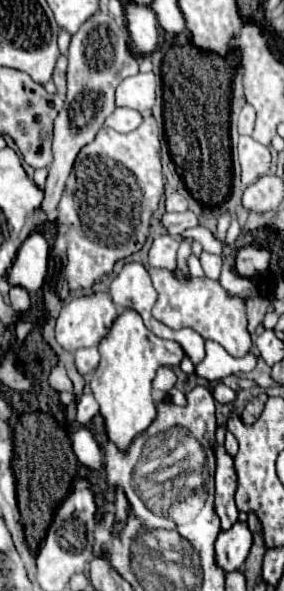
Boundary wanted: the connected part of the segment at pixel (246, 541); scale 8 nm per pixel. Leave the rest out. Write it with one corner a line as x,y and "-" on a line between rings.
236,522
230,530
220,532
216,540
216,566
226,574
240,570
252,546
252,534
246,524

